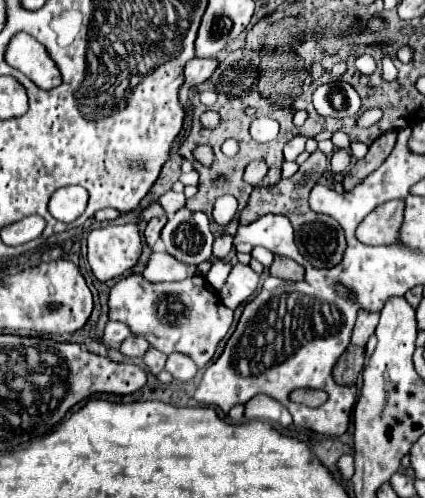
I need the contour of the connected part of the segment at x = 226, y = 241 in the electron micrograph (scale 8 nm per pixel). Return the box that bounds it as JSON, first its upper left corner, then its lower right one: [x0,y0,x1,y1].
[214,232,232,258]

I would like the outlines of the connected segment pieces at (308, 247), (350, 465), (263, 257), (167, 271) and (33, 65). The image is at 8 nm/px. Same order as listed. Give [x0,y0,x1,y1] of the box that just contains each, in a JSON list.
[[240,150,346,268],[338,455,354,482],[252,246,274,268],[142,252,196,282],[4,34,62,90]]

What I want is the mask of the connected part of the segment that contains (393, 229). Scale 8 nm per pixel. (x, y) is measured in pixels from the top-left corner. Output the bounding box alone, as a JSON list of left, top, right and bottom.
[356,200,404,244]

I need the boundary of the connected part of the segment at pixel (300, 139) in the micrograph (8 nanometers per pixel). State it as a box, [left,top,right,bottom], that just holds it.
[284,136,306,160]

